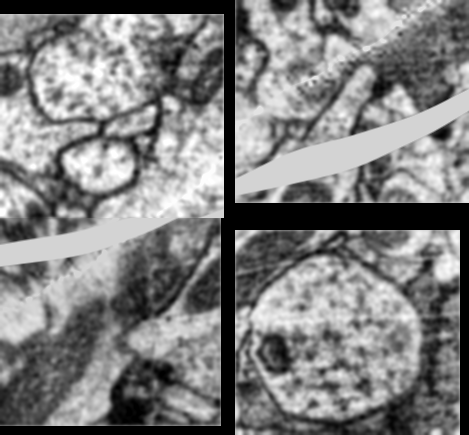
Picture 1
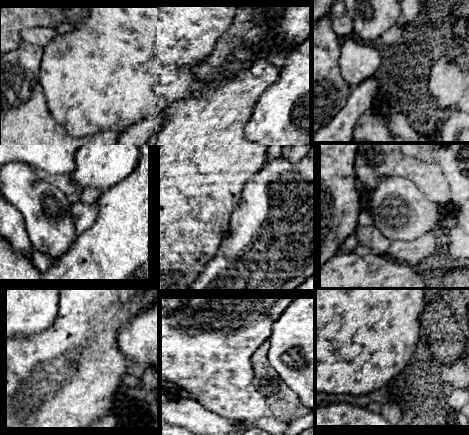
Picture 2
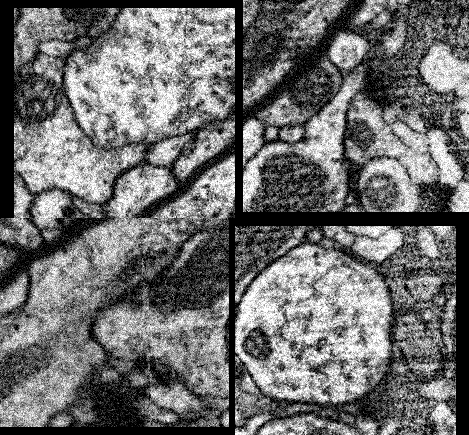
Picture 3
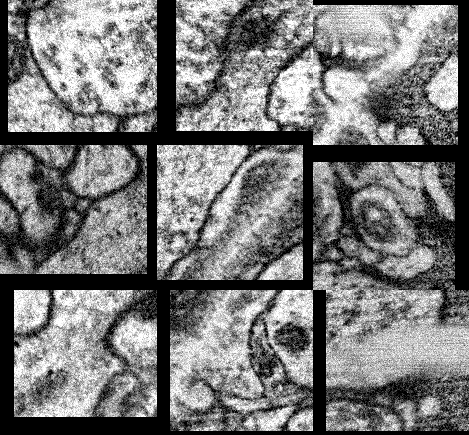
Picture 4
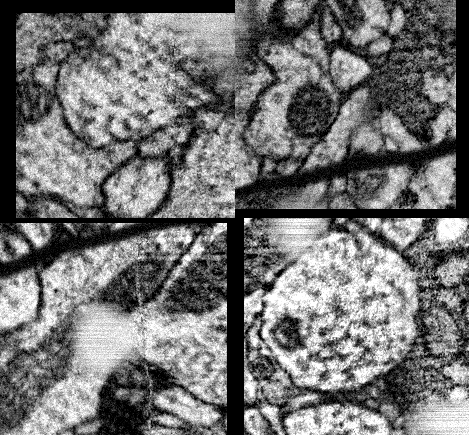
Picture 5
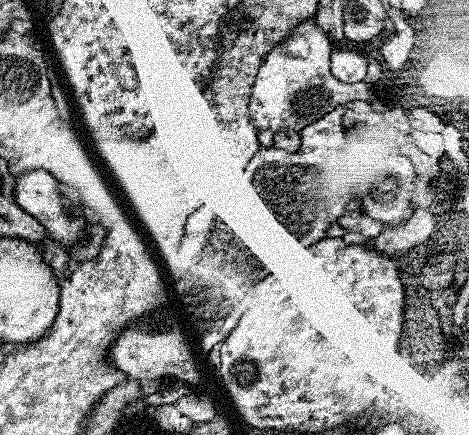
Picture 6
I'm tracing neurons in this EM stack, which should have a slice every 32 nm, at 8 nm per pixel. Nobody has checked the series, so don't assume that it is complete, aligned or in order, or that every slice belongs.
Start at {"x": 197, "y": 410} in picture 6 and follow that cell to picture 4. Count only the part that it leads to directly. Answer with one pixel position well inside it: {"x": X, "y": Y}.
{"x": 198, "y": 397}

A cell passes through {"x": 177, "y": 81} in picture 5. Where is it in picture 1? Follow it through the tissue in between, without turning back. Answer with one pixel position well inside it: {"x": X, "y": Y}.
{"x": 125, "y": 49}

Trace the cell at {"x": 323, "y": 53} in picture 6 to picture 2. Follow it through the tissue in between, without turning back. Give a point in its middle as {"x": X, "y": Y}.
{"x": 295, "y": 110}

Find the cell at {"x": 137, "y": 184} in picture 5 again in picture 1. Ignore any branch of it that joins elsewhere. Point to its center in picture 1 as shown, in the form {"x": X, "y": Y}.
{"x": 98, "y": 166}

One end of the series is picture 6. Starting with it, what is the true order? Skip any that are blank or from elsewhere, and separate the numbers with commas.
6, 4, 3, 2, 5, 1

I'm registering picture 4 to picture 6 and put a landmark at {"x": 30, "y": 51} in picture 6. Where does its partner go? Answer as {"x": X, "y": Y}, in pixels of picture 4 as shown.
{"x": 15, "y": 26}

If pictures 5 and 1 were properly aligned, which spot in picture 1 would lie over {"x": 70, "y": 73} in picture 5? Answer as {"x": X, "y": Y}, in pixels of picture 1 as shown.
{"x": 45, "y": 57}

